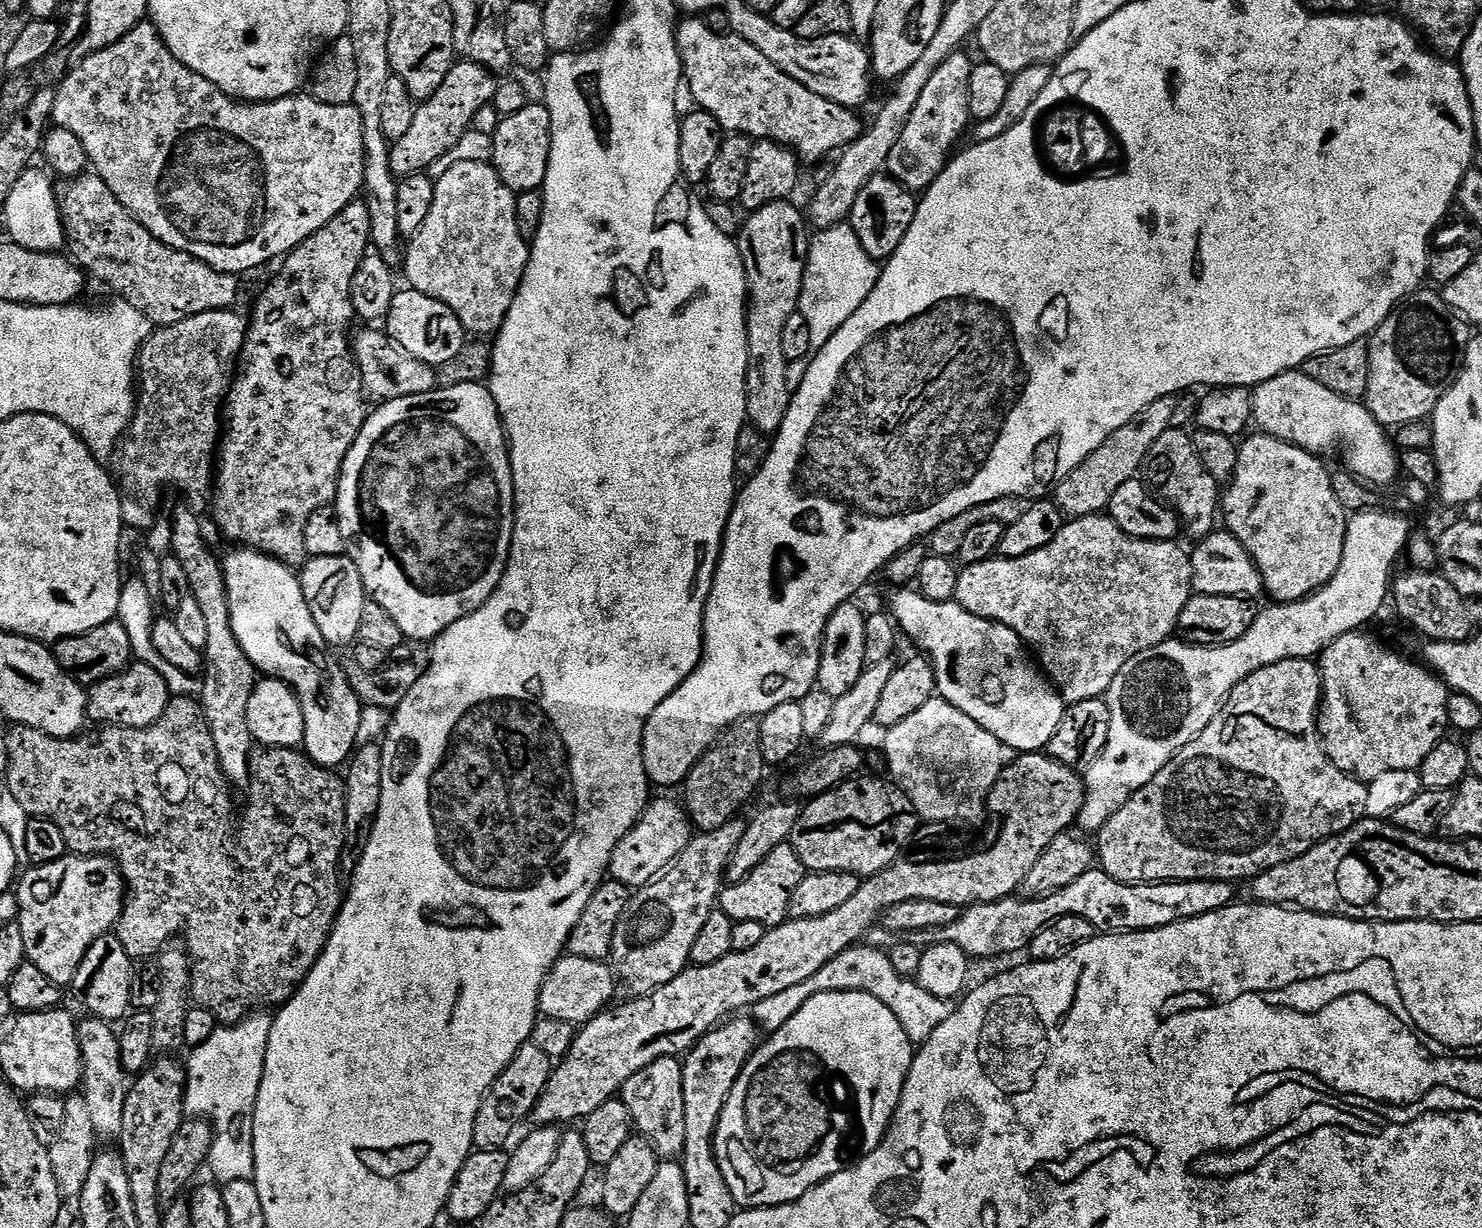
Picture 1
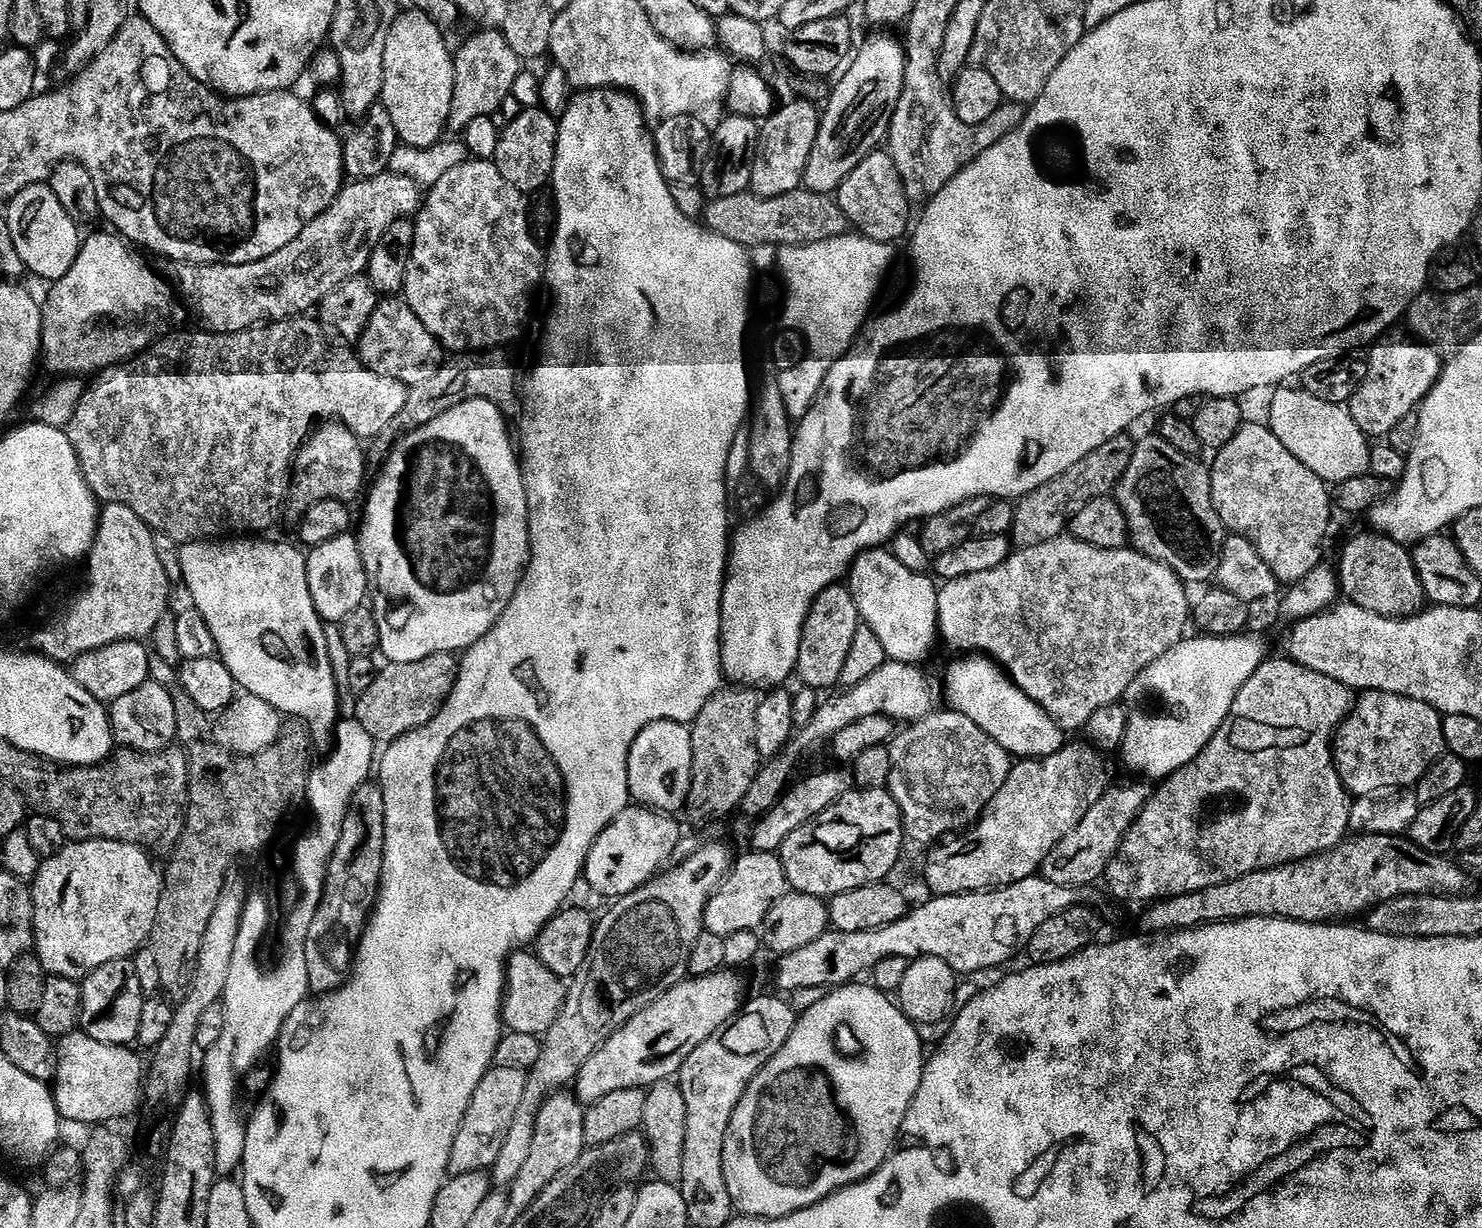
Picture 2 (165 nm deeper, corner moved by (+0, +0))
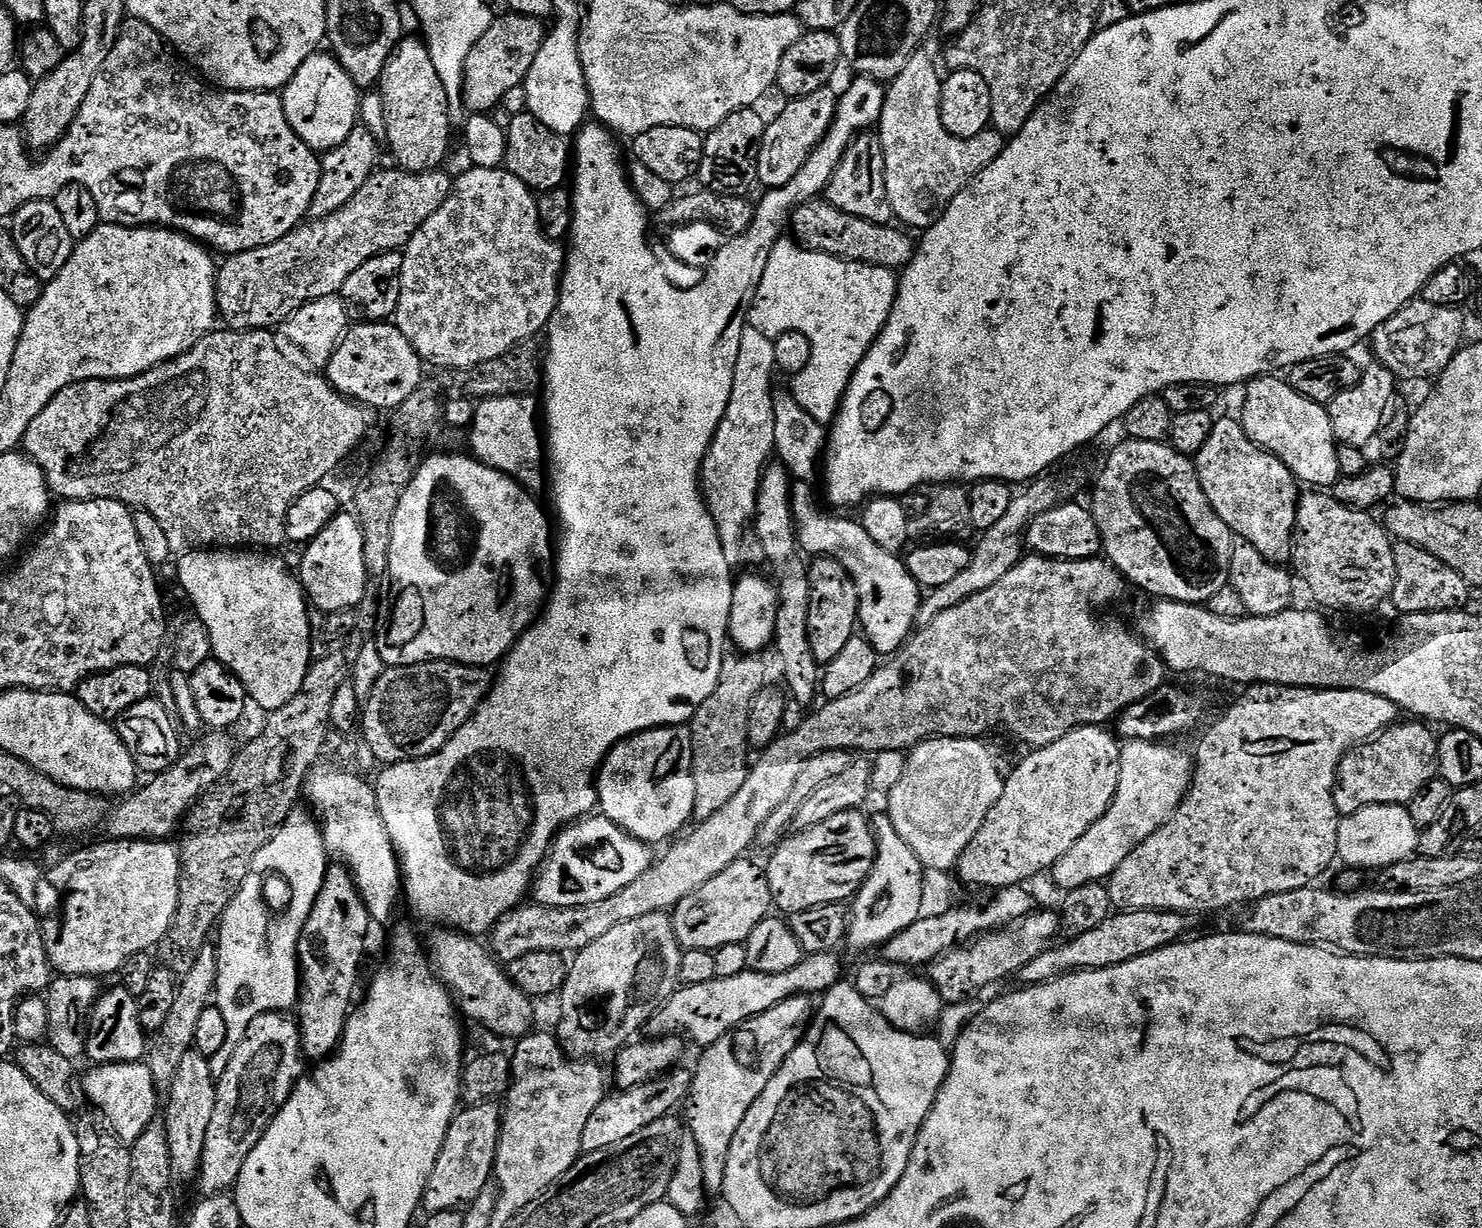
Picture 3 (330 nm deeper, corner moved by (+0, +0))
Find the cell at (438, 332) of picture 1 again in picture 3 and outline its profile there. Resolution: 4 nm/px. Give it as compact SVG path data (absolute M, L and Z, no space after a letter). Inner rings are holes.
M360 322L349 327L343 340L338 344L336 352L329 360L326 379L340 395L347 396L348 399L354 400L358 404L366 404L373 410L381 410L380 408L393 410L405 402L410 394L418 390L425 379L424 371L426 368L420 355L414 350L414 346L408 341L406 334L402 334L402 330L397 328L395 323Z

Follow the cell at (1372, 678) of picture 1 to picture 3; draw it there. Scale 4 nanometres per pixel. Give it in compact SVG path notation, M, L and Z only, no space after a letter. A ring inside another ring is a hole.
M1397 722L1391 728L1385 728L1375 740L1359 744L1351 748L1340 760L1336 771L1336 785L1332 797L1336 803L1336 811L1341 817L1354 814L1366 806L1379 804L1407 805L1434 779L1438 772L1436 763L1437 737L1427 723L1412 722L1403 724Z

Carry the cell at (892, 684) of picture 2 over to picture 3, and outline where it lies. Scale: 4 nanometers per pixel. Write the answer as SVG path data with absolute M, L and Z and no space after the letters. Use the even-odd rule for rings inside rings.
M1025 555L1020 563L1014 565L1006 574L1006 578L994 582L994 586L990 586L990 590L982 590L978 594L966 598L958 606L950 606L950 610L942 610L942 614L938 614L938 618L934 618L934 622L930 622L930 626L919 629L909 639L908 643L895 653L887 663L876 669L869 681L856 692L848 693L844 697L829 699L814 714L809 713L796 729L781 733L770 746L761 749L761 752L757 755L759 757L757 760L755 757L749 767L746 782L742 782L742 790L738 790L738 794L734 794L734 798L730 798L730 802L726 802L726 806L722 806L722 810L718 810L718 814L714 814L708 820L699 821L695 825L697 828L685 840L677 839L671 845L673 848L661 860L659 857L653 863L650 869L651 875L653 877L655 875L660 876L660 884L664 888L673 884L676 888L684 888L680 890L691 890L710 882L710 878L722 874L722 870L726 870L726 866L730 866L735 860L741 859L747 853L744 851L751 844L757 843L760 827L764 825L766 818L770 818L770 814L774 814L774 810L778 810L778 806L782 806L782 802L786 802L790 790L794 790L794 782L798 779L798 770L801 769L801 766L814 755L826 750L857 750L856 748L861 748L862 751L868 752L867 754L885 752L886 750L911 750L920 741L930 740L933 736L949 736L950 738L961 736L967 740L974 740L987 737L987 732L992 732L995 728L1005 728L1010 735L1017 736L1022 743L1032 744L1028 746L1037 749L1045 748L1050 742L1058 742L1058 738L1062 738L1067 732L1072 732L1076 728L1104 726L1107 725L1107 720L1108 723L1115 721L1125 708L1129 708L1134 702L1146 698L1151 692L1157 692L1166 684L1164 661L1137 633L1136 637L1130 629L1123 628L1120 624L1107 624L1104 620L1096 620L1095 614L1092 613L1092 608L1104 608L1107 604L1122 599L1124 588L1126 589L1124 576L1113 564L1108 563L1107 559L1051 560L1049 556Z

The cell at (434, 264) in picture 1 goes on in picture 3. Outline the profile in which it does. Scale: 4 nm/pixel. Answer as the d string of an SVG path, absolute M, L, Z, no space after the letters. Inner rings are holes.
M472 166L469 169L469 172L455 177L452 192L446 198L446 202L442 202L442 206L438 206L438 210L434 210L434 214L430 214L430 218L426 218L426 222L422 222L422 226L416 231L414 238L410 238L408 245L402 249L404 258L402 290L398 298L398 310L394 317L396 327L402 330L402 334L406 334L406 338L420 355L421 361L425 365L433 364L436 368L446 368L446 370L478 366L479 363L506 354L516 344L520 344L526 339L539 337L552 321L552 315L560 301L560 283L564 278L565 249L557 241L546 238L546 234L538 222L537 197L532 189L527 188L518 178L514 178L514 174L510 174L508 169L503 166L499 168Z

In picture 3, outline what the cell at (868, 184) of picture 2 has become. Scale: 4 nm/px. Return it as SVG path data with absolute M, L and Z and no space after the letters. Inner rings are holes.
M860 134L846 150L838 170L830 178L826 189L829 204L838 206L845 214L854 214L854 218L866 218L875 224L893 223L892 207L886 198L886 162L882 154L880 137L876 134Z

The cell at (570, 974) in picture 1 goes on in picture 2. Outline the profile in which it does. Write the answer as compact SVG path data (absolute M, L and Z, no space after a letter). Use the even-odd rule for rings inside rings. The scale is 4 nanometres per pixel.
M521 950L506 966L506 1001L502 1006L502 1019L508 1032L543 1037L560 1019L569 999L565 981L549 970L540 957Z

